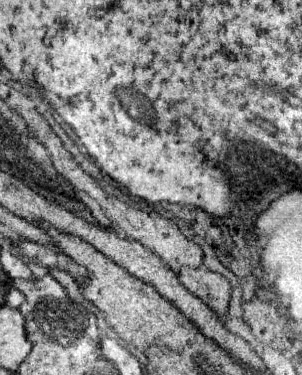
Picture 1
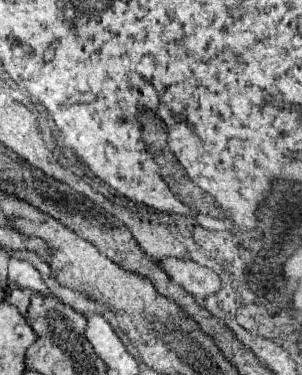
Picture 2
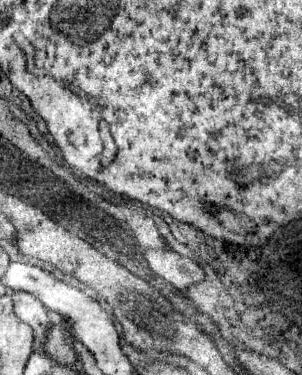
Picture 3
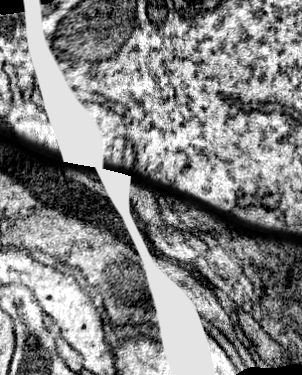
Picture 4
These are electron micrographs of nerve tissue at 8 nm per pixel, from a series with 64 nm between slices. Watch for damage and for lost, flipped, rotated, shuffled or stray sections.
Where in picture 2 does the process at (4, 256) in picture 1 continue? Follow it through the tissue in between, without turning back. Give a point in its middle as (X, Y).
(25, 275)

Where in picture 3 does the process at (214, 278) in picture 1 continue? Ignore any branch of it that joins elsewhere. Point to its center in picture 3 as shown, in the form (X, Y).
(182, 272)

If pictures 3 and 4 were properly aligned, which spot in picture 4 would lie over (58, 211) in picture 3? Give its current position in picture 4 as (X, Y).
(51, 194)

